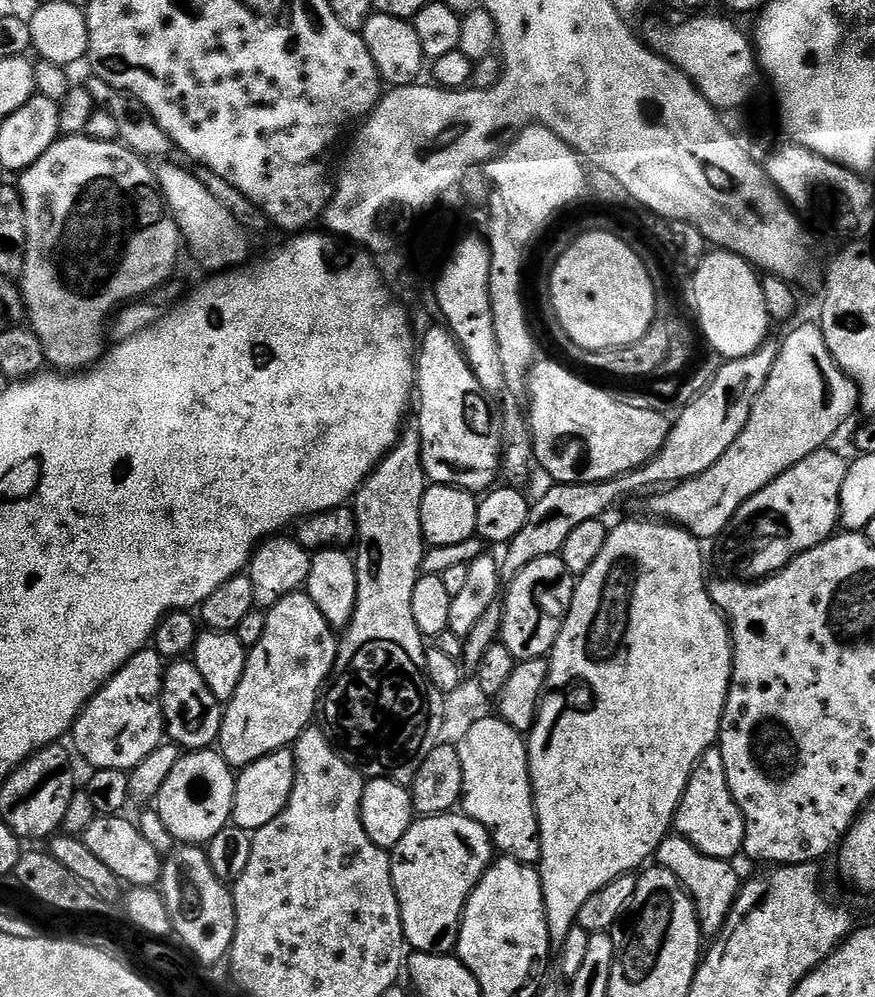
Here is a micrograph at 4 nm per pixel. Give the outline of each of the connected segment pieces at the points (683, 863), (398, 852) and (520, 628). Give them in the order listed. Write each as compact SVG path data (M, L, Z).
M670 834L661 842L654 860L659 867L670 870L676 875L680 887L694 902L701 933L708 938L719 936L742 887L742 881L732 871L729 861L710 858L710 854L702 854L698 846L675 834Z
M463 814L425 816L417 819L406 830L402 842L391 849L392 881L400 907L404 943L412 952L446 956L455 953L456 939L460 936L460 919L468 905L470 894L494 862L492 835L476 820Z
M559 555L543 556L538 562L530 562L503 593L499 643L504 644L518 662L547 657L568 616L575 589L576 580L572 572L566 570L566 562L562 562Z

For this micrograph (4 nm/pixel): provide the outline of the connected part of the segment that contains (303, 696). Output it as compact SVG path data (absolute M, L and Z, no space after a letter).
M307 591L291 592L285 600L279 600L278 603L273 604L271 608L267 609L266 630L262 634L259 642L251 645L250 651L248 652L248 665L242 674L242 682L238 682L238 690L234 690L234 698L227 701L224 709L224 721L222 722L222 730L220 731L220 739L218 741L218 751L224 757L224 761L232 765L233 769L239 770L245 768L248 764L258 762L258 758L262 758L266 754L276 752L280 748L295 745L296 740L313 723L312 715L315 712L317 715L318 701L321 699L322 689L329 683L330 677L336 667L337 651L337 633L328 625L326 618L322 618L322 610L318 610L318 606L314 606L314 602L310 602Z

